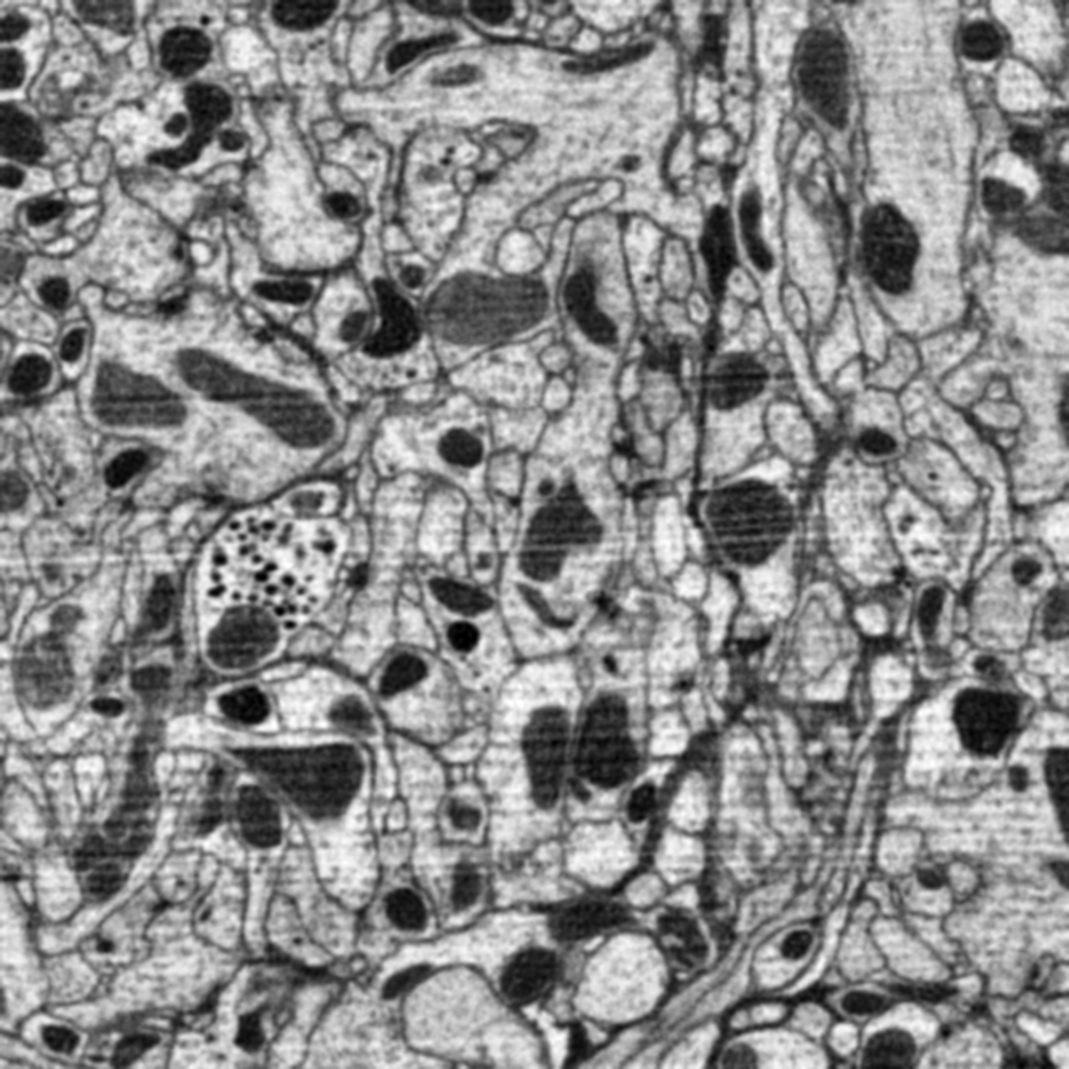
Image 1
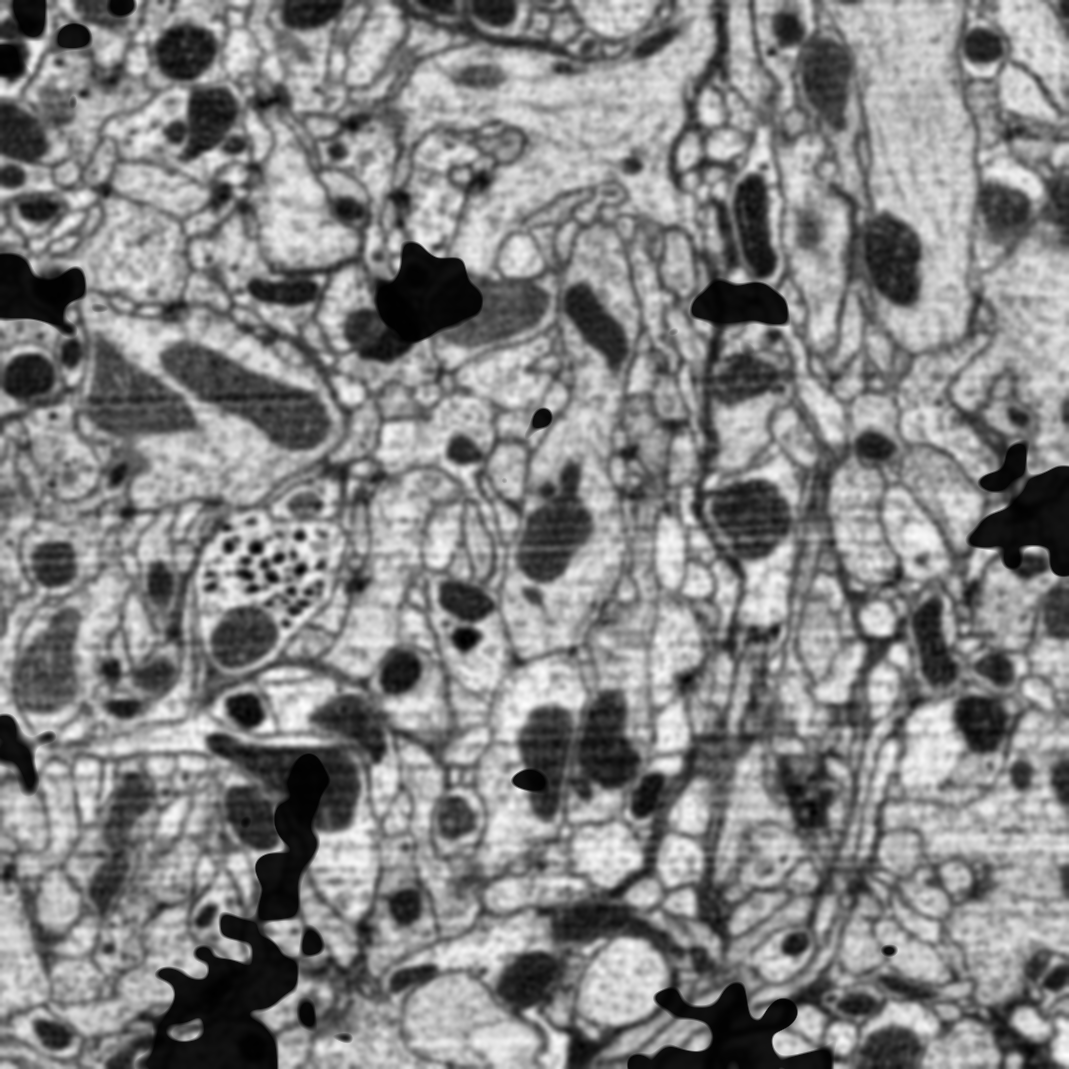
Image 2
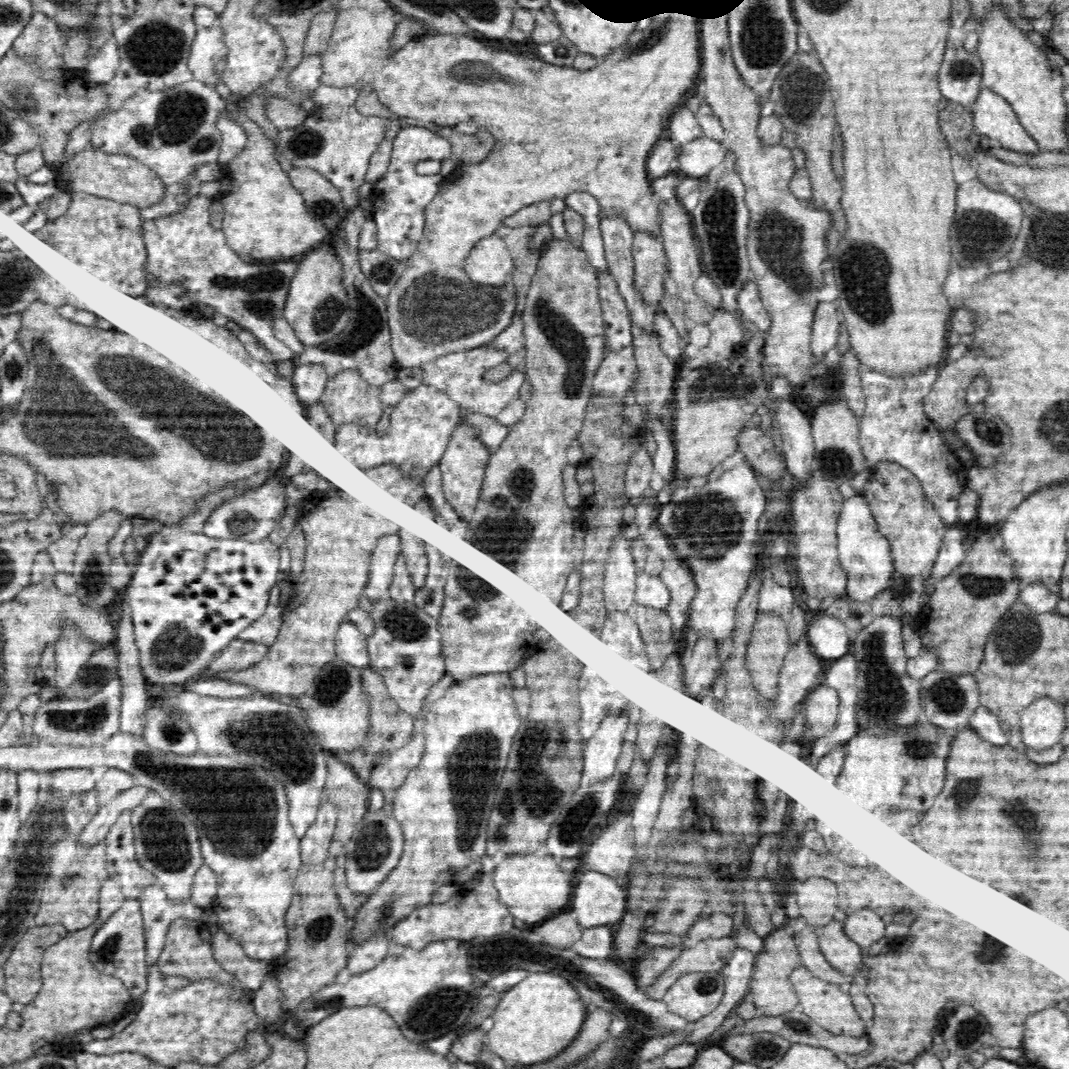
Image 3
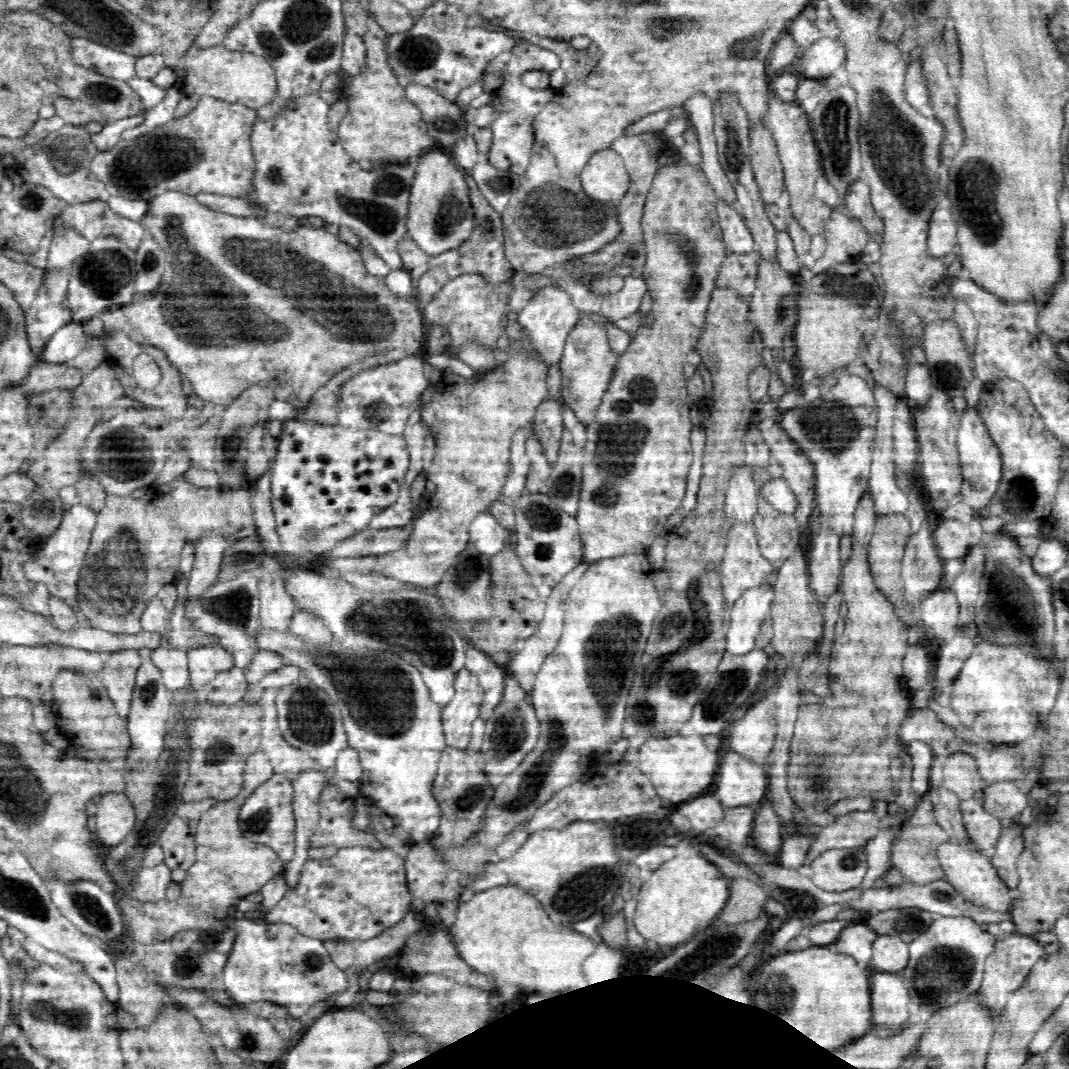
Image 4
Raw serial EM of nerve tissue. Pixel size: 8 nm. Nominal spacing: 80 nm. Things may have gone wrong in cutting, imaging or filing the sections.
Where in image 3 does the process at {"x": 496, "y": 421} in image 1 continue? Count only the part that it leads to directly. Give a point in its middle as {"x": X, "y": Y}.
{"x": 492, "y": 434}

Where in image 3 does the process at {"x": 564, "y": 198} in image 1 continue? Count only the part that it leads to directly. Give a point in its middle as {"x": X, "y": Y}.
{"x": 536, "y": 214}

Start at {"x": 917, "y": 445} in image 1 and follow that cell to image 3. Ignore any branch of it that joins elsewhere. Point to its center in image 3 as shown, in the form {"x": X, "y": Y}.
{"x": 917, "y": 533}

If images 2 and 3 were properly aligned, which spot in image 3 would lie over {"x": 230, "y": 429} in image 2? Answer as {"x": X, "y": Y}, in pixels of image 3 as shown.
{"x": 168, "y": 445}

